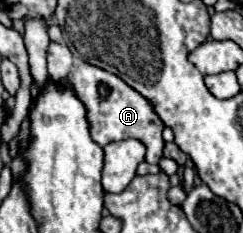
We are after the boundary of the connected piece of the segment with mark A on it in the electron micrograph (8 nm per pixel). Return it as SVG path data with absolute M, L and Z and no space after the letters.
M89 63L79 65L69 75L69 83L73 85L75 93L79 93L79 97L83 97L83 103L87 105L87 119L91 121L91 137L95 143L105 147L111 141L135 137L135 139L143 141L147 147L145 161L159 163L159 159L163 157L163 145L165 145L165 141L161 137L165 125L147 97L137 93L133 87L129 87L117 75L107 73L107 71L95 67L95 65L89 65Z

